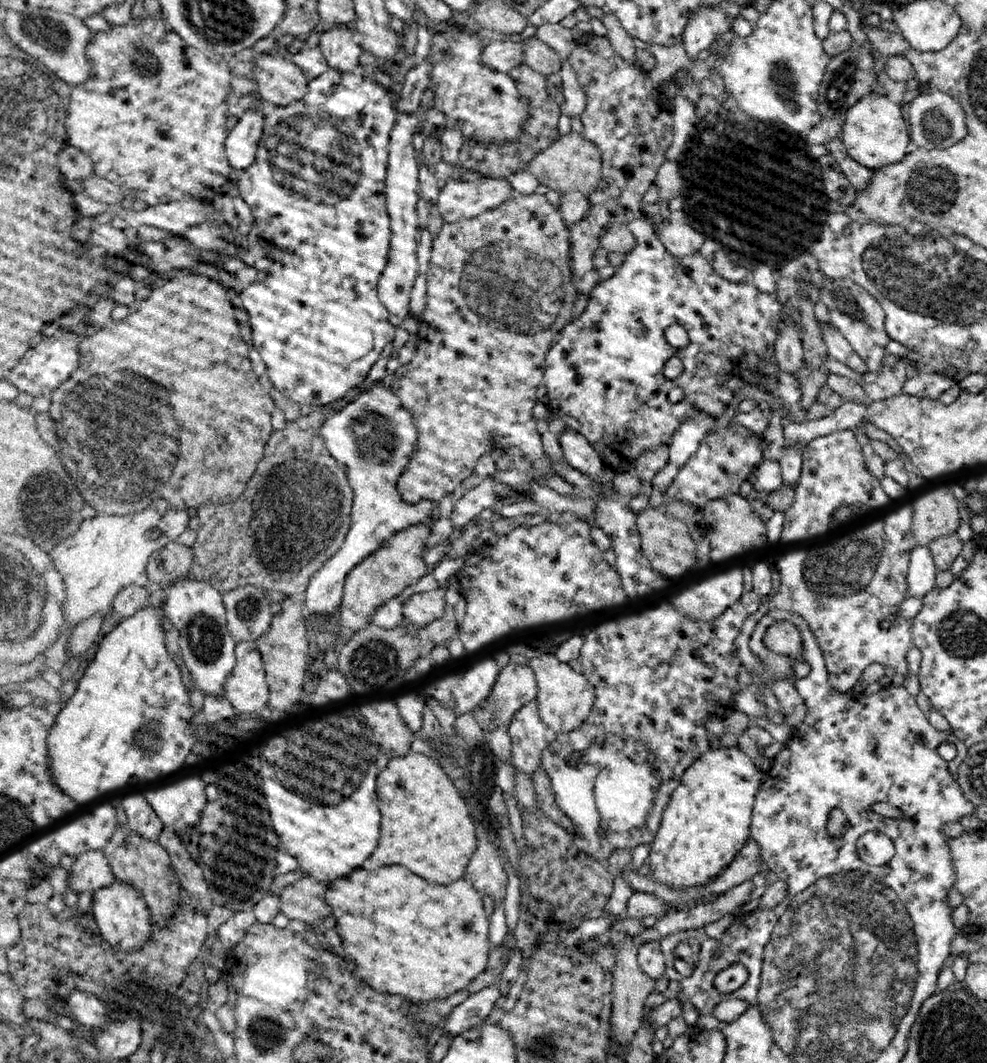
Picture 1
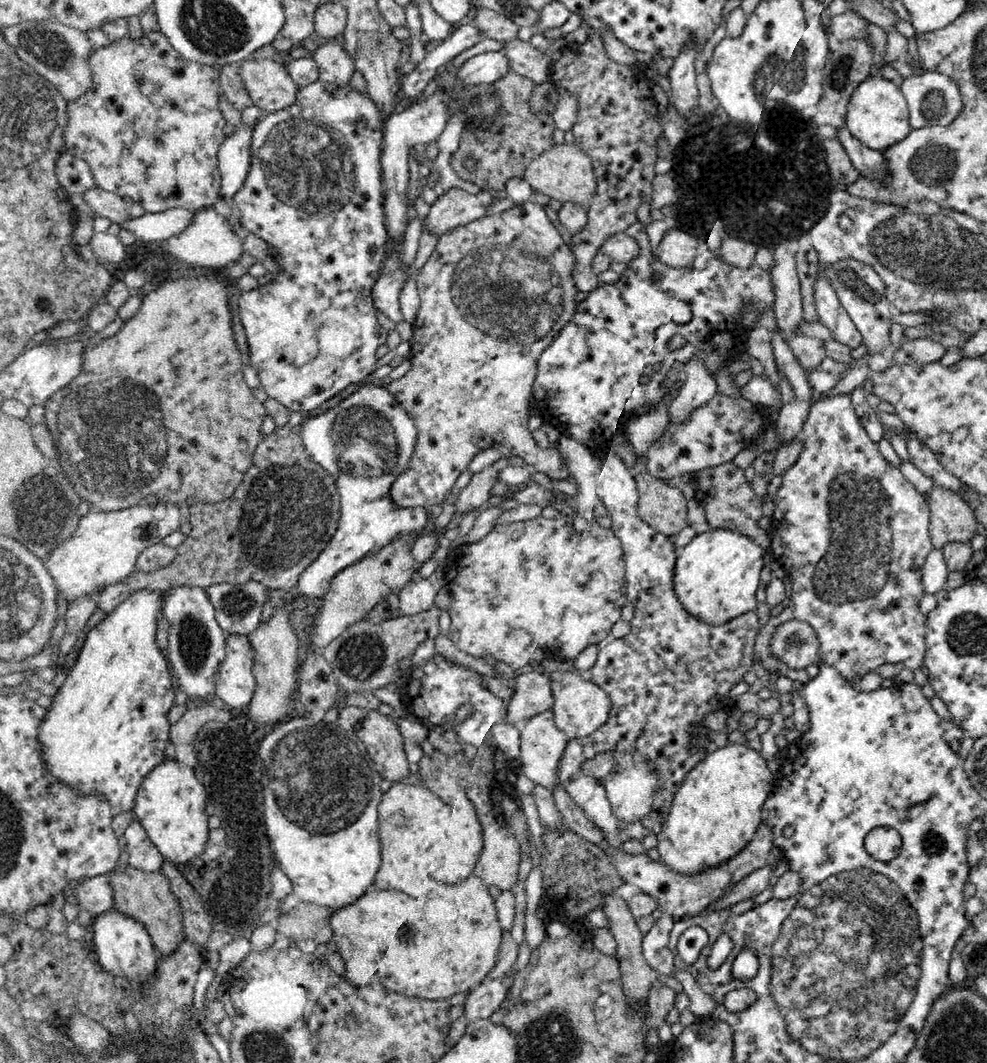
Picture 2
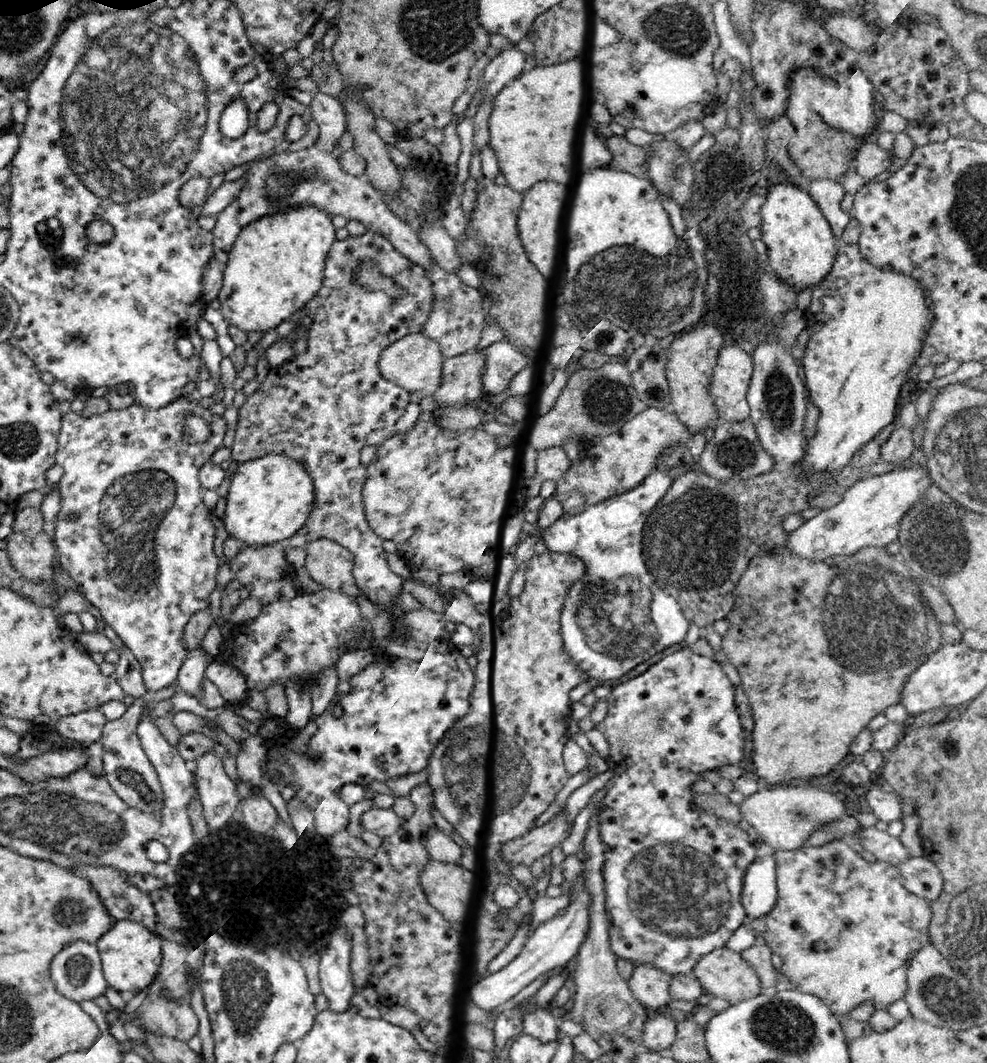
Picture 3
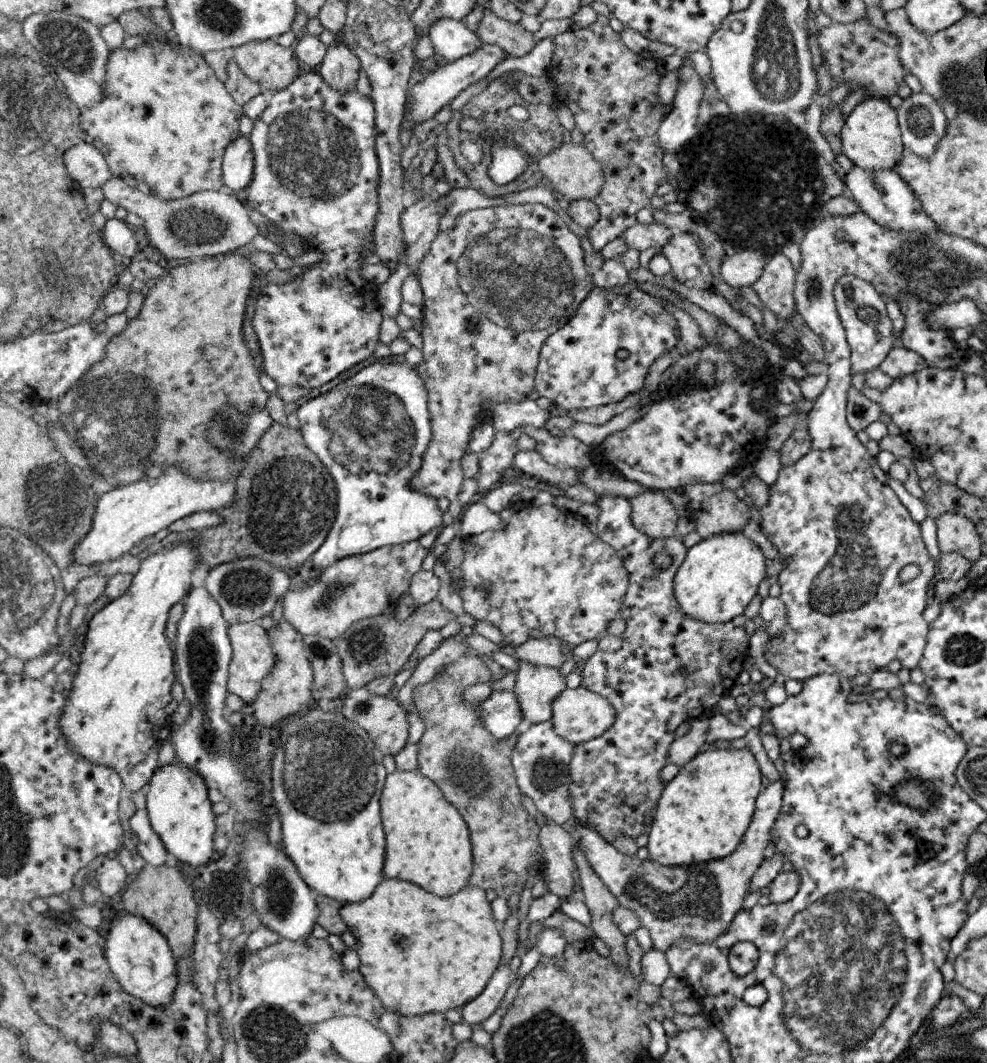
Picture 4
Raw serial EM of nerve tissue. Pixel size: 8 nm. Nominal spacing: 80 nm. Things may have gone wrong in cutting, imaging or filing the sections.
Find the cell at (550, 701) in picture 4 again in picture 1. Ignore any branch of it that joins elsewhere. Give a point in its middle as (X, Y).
(516, 686)

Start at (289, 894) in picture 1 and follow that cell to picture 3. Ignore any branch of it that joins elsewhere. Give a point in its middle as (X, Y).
(628, 157)

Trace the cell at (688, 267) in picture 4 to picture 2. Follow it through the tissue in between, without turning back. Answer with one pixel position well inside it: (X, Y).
(677, 248)

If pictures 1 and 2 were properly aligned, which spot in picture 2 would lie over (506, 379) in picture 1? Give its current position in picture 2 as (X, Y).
(497, 384)

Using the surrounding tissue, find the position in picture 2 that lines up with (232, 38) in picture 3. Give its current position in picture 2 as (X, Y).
(748, 1033)

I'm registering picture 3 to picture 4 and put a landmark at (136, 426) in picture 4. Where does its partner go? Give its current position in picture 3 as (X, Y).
(854, 614)

